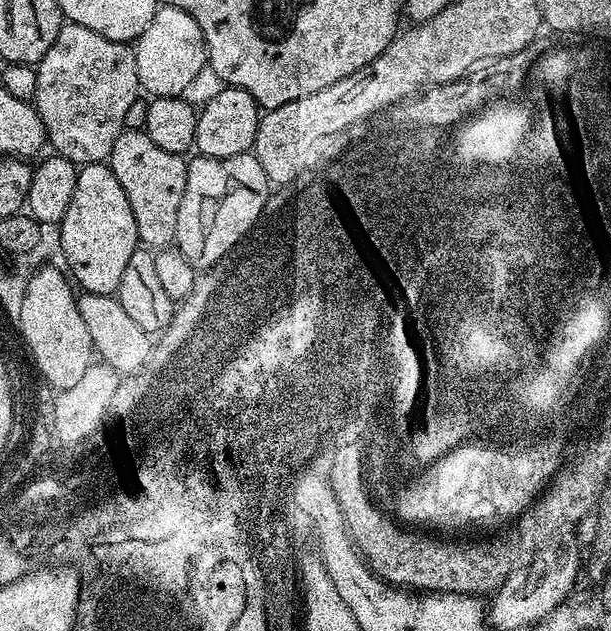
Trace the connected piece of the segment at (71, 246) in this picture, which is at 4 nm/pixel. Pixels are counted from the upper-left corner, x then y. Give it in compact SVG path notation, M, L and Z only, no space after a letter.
M108 163L86 164L78 171L75 194L71 194L71 206L63 214L59 231L64 267L76 287L82 293L113 296L139 241L131 202L127 202L127 194L123 194L123 186L119 186L119 178L115 178Z

